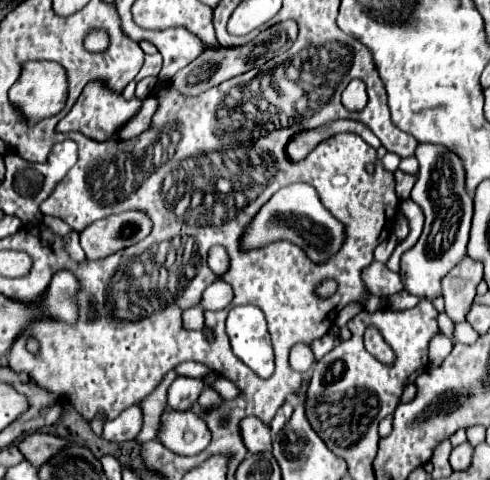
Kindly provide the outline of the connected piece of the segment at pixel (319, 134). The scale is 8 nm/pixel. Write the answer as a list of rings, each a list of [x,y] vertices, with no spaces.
[[[338,119],[338,121],[330,121],[330,123],[324,123],[316,129],[306,129],[306,131],[300,131],[292,137],[292,141],[288,143],[286,147],[286,153],[290,155],[292,161],[300,161],[302,157],[306,157],[320,141],[336,135],[336,133],[344,133],[344,131],[352,131],[352,133],[358,133],[368,145],[372,145],[374,149],[378,149],[382,143],[380,139],[360,121],[350,121],[350,119]]]

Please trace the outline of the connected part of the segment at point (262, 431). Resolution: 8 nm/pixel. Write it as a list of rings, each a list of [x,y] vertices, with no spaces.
[[[246,417],[242,419],[242,439],[244,445],[248,447],[250,453],[264,453],[272,449],[272,435],[270,435],[270,427],[264,425],[262,421],[258,421],[256,417]]]

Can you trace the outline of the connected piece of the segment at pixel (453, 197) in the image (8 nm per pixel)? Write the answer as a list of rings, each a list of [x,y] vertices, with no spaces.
[[[422,143],[416,147],[416,159],[420,163],[420,171],[410,199],[422,207],[426,223],[418,243],[402,255],[400,277],[404,291],[416,295],[418,299],[434,301],[436,297],[442,297],[442,277],[446,277],[446,273],[466,257],[472,197],[464,189],[462,163],[454,157],[454,153],[446,153],[442,145]]]

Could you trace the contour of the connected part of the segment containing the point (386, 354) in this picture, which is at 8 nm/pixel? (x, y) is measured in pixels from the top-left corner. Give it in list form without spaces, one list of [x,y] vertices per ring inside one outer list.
[[[376,331],[376,345],[374,345],[374,353],[372,353],[376,359],[380,359],[380,361],[384,361],[384,363],[392,363],[394,361],[394,353],[392,353],[392,349],[382,341],[382,337],[380,337],[380,333]]]

